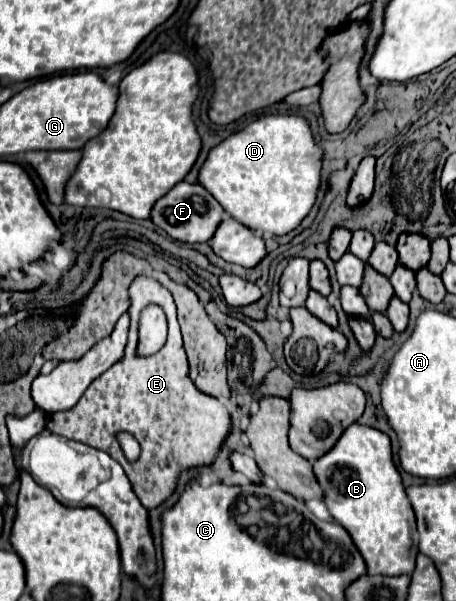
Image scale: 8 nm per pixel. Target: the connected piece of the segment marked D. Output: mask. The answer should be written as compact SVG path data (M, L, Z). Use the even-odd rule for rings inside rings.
M264 115L244 129L232 133L222 143L208 151L206 161L198 171L198 183L216 197L224 211L244 223L252 231L266 231L272 235L286 235L292 231L314 205L314 195L320 185L322 151L316 147L308 123L298 115Z

